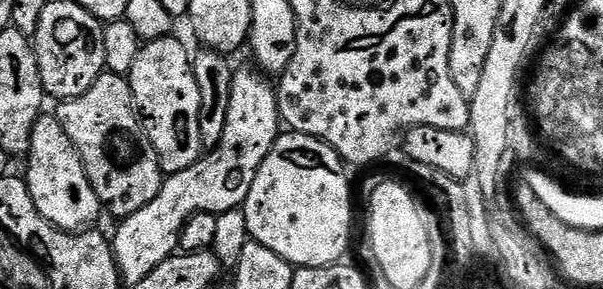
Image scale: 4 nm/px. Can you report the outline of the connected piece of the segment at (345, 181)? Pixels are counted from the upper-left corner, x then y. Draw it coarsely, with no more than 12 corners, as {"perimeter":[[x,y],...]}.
{"perimeter":[[288,130],[241,208],[292,267],[351,243],[348,164]]}

